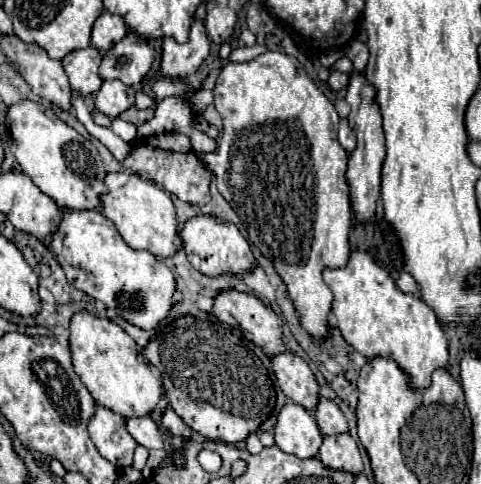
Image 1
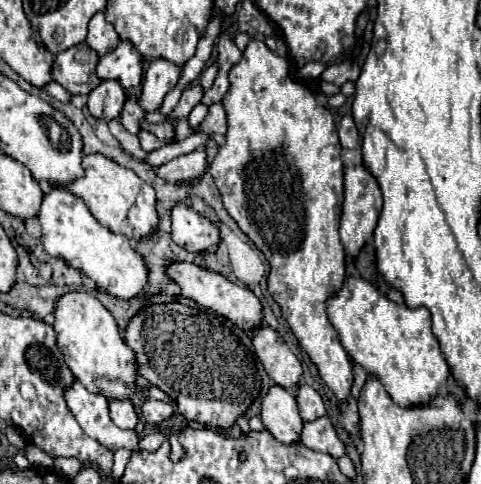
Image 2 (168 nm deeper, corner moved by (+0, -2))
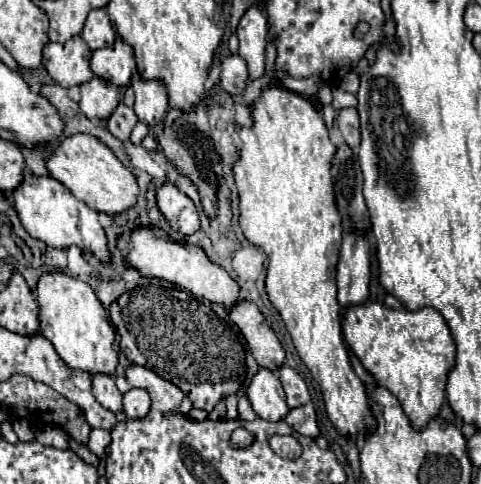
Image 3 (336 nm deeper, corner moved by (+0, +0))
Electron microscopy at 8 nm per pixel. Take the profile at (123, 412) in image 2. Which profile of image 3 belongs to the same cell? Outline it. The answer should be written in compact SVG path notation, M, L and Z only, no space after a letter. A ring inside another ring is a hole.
M92 375L92 393L104 409L112 413L122 413L122 393L116 389L114 377Z

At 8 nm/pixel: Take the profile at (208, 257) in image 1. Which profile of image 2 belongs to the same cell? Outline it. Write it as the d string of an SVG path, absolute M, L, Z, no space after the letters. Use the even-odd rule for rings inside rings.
M178 203L172 209L172 239L188 251L206 251L220 241L216 225L204 215L196 213L190 205Z

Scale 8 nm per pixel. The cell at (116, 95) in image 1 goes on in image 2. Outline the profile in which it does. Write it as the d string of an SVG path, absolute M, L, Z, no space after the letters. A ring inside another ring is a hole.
M100 81L100 85L88 93L88 111L96 119L112 121L120 115L124 101L126 101L126 91L122 89L120 83Z

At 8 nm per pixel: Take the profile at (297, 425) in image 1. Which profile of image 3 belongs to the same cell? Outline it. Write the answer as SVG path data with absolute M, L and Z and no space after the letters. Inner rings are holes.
M260 369L248 387L248 401L260 419L266 421L282 421L288 415L286 393L282 389L276 373L268 369Z

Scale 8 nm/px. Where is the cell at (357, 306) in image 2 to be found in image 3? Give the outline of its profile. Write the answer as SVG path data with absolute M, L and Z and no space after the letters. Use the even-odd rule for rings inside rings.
M376 301L350 305L342 321L342 335L346 345L376 379L378 385L392 391L412 425L424 425L428 417L440 413L446 395L446 375L454 365L454 339L444 317L424 307L418 311L390 309Z

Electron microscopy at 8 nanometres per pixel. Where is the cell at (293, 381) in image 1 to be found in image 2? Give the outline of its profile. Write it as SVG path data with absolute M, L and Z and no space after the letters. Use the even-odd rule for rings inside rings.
M262 325L252 331L254 351L264 365L268 377L282 385L284 389L294 389L300 383L302 365L296 355L288 349L284 339L268 325Z

